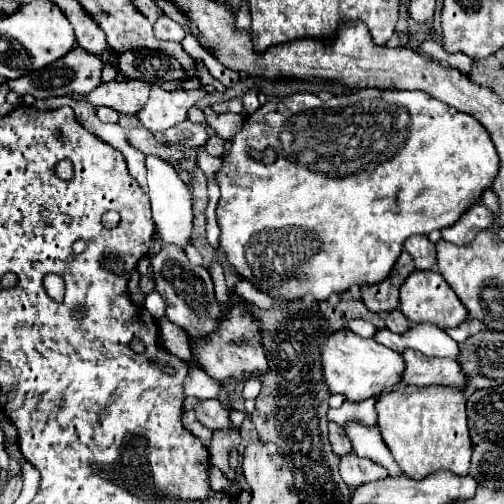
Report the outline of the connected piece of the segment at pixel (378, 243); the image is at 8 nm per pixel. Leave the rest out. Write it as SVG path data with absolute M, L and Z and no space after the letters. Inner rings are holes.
M358 89L348 95L332 97L322 101L312 93L296 93L290 97L272 97L268 99L258 111L246 117L244 127L240 133L232 137L232 149L226 153L224 165L218 173L218 185L222 189L218 201L218 225L220 225L220 247L226 253L228 261L236 267L236 271L246 281L262 281L262 283L276 283L276 287L268 289L268 295L278 299L298 299L312 293L316 299L326 299L330 293L342 293L350 289L350 285L372 285L384 281L396 259L402 253L402 245L410 235L428 235L430 231L452 227L474 203L480 201L482 193L492 185L494 177L498 175L500 159L492 145L488 131L472 117L446 103L428 97L422 91L400 91L400 89ZM266 147L276 147L278 159L274 165L264 165L248 155L250 149L264 151Z

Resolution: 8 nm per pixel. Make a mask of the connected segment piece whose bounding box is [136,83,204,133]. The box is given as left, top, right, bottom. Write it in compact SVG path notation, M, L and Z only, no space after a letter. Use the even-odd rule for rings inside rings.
M150 83L150 97L146 105L136 113L136 117L152 133L162 133L174 127L176 123L182 123L186 119L188 109L196 105L202 97L202 89L164 91L160 85Z

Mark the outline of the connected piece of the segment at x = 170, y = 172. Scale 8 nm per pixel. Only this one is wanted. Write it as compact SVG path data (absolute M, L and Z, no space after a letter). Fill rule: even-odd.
M148 157L146 159L148 167L148 195L152 199L152 217L156 223L156 229L160 233L160 243L162 247L166 245L176 245L180 251L184 251L192 241L192 195L188 185L178 177L172 165L166 165L166 161L158 161L158 157Z

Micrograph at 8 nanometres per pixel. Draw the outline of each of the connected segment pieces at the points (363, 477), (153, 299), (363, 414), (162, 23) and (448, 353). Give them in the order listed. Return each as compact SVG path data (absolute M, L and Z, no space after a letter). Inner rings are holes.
M348 453L340 457L338 469L340 469L340 477L348 487L358 487L358 485L388 477L388 471L382 465L374 463L372 459L358 457L356 453Z
M154 291L154 293L150 293L150 295L146 297L144 307L152 313L152 317L154 317L154 319L162 319L162 317L164 317L164 313L166 313L166 303L164 303L164 299L162 299L156 291Z
M370 397L370 399L364 399L364 401L344 401L342 407L338 409L328 409L328 421L334 421L338 423L340 427L346 423L346 421L360 421L364 425L376 425L376 397Z
M160 15L160 17L158 17L158 21L154 23L154 35L156 35L158 39L182 41L182 39L184 39L184 35L186 35L186 31L184 31L176 21L172 21L170 17Z
M418 323L406 333L392 333L390 329L378 329L374 341L382 343L384 347L402 353L402 349L412 347L428 357L448 357L456 359L458 345L452 337L448 337L440 327L430 323Z

